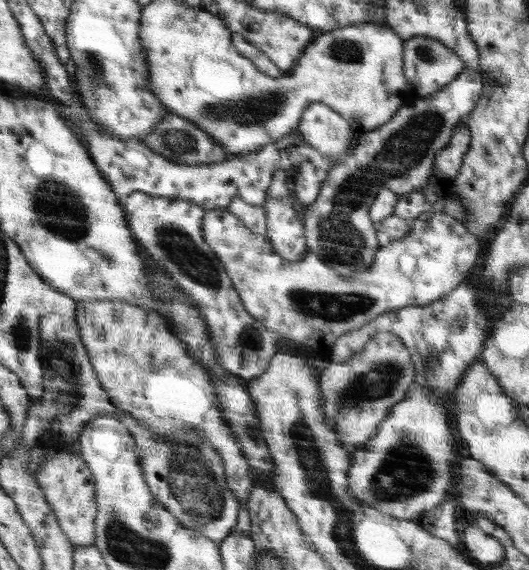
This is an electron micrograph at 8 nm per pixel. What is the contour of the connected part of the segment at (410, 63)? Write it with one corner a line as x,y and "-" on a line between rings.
412,36
407,39
404,42
403,61
409,90
418,98
428,98
442,91
466,70
464,61
452,48
448,48
436,38
428,36

